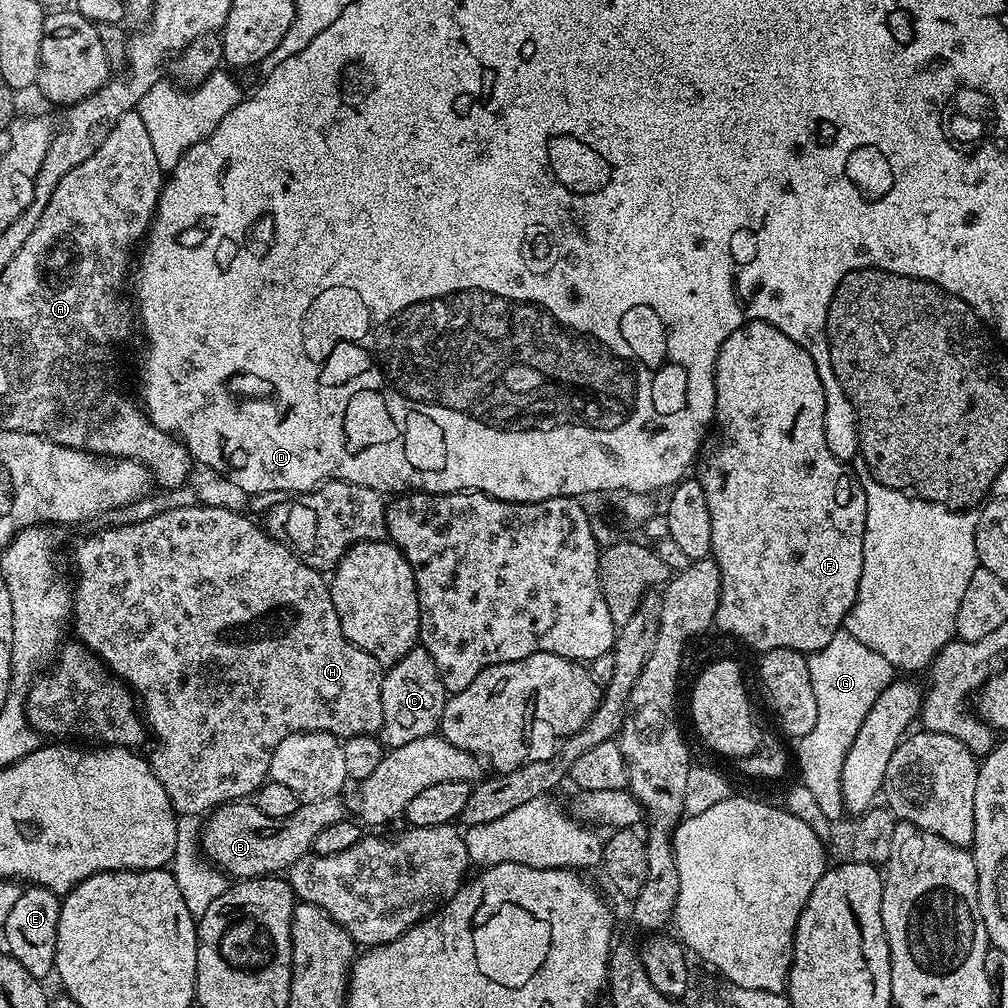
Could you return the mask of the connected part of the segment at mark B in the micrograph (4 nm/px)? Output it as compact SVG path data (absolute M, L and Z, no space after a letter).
M339 795L322 796L319 800L301 803L290 818L266 818L266 814L262 814L262 810L258 810L252 802L219 805L202 824L200 847L203 855L232 878L287 873L288 867L298 862L298 858L312 852L314 838L318 838L324 827L345 819L346 812L340 799Z

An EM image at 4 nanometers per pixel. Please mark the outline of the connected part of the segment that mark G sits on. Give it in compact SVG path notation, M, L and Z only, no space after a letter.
M841 630L822 646L822 650L808 656L810 682L814 686L814 699L818 702L818 722L810 734L795 741L794 764L800 767L799 778L805 788L814 794L819 809L831 822L836 822L844 812L846 801L840 789L846 754L874 702L882 690L892 683L894 669L882 654L862 646L854 634Z

